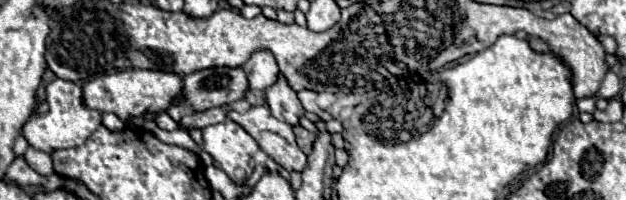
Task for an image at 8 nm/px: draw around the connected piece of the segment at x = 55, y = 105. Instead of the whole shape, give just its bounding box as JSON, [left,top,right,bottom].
[23,78,101,152]

